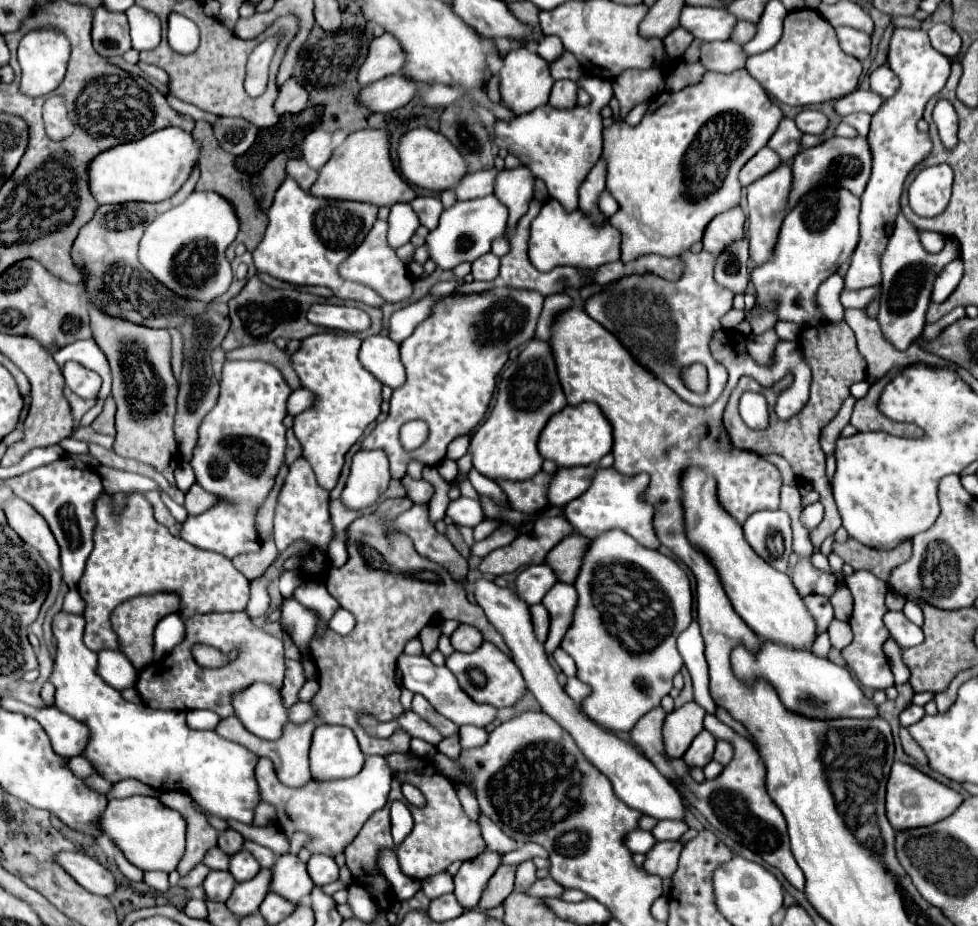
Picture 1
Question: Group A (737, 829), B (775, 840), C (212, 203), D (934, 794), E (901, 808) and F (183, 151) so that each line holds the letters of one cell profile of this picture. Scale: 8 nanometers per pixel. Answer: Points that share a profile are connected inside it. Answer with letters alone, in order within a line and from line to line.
A B
C
D E
F

